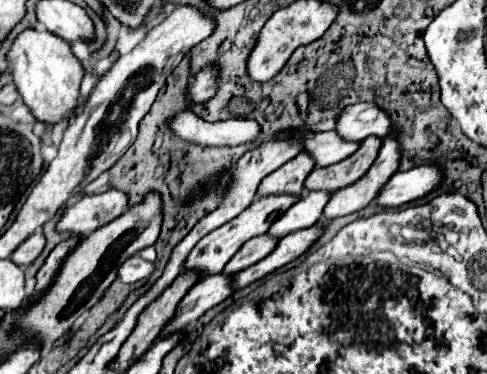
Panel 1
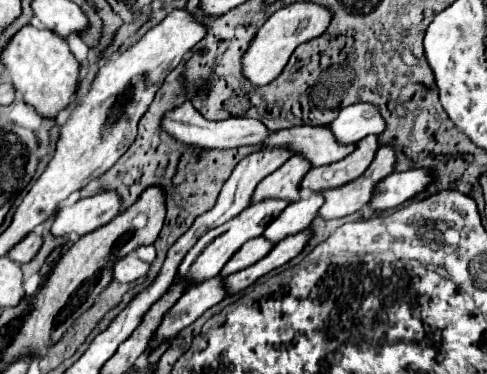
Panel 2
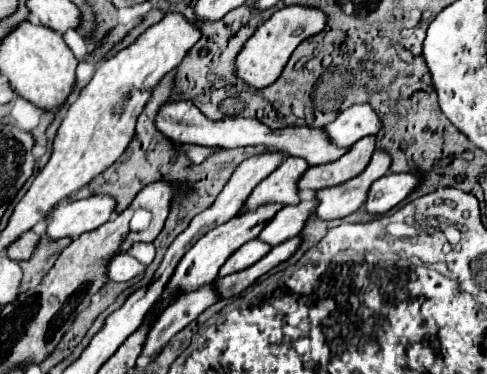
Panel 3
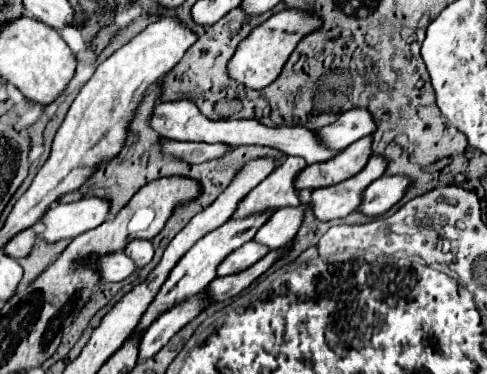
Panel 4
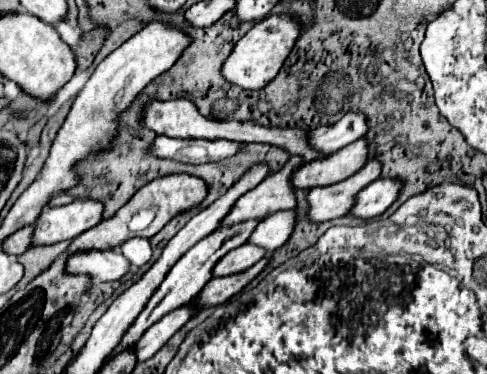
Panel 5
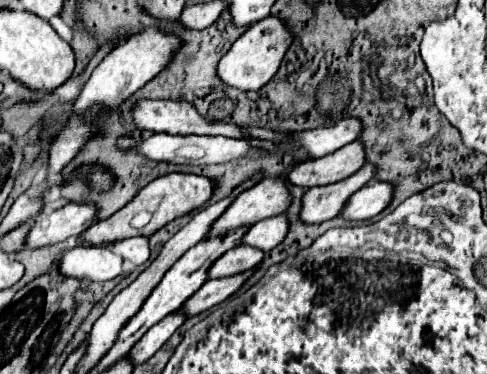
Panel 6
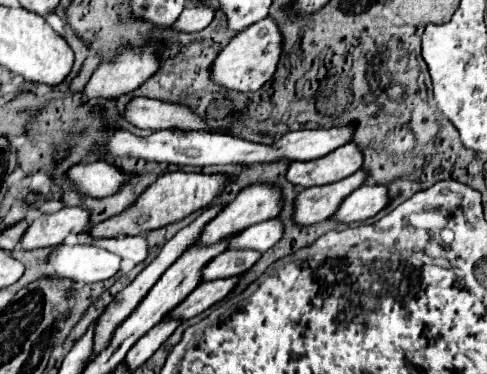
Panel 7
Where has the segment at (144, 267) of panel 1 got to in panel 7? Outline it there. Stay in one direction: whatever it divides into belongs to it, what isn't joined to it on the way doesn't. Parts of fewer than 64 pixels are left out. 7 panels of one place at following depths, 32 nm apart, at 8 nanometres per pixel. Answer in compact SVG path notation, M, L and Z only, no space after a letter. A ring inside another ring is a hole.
M58 246L50 256L48 264L54 276L76 280L76 284L90 284L102 282L118 274L120 270L120 256L98 248L98 246Z

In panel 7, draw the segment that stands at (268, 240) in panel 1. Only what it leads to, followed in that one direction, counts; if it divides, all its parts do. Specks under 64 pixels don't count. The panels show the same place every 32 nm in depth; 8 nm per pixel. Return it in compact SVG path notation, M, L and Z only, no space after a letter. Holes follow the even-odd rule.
M228 250L222 252L208 268L204 268L204 280L218 280L218 278L228 278L228 276L240 276L246 270L250 270L258 260L260 252L254 250Z

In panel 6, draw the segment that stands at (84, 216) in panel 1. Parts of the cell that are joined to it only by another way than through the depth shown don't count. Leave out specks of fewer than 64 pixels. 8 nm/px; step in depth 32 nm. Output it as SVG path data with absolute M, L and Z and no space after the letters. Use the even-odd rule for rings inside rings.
M70 202L52 214L40 212L28 234L26 248L40 248L48 244L64 242L70 236L80 236L86 228L90 228L98 218L98 206Z

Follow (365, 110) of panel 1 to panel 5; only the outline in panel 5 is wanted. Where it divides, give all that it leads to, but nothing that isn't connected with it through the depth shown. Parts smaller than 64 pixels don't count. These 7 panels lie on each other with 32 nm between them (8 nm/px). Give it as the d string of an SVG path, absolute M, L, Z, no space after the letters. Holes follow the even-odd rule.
M346 112L336 124L320 126L312 132L312 140L324 148L324 152L338 152L340 148L360 140L368 132L368 118L362 112Z

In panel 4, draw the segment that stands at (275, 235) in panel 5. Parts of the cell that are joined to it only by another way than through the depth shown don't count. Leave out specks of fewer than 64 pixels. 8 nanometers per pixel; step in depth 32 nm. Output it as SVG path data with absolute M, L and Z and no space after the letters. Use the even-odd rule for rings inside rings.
M304 204L296 208L276 210L274 216L260 228L260 232L256 232L254 240L260 244L266 244L268 248L280 248L282 244L290 242L296 236L304 220L304 210L306 210Z

